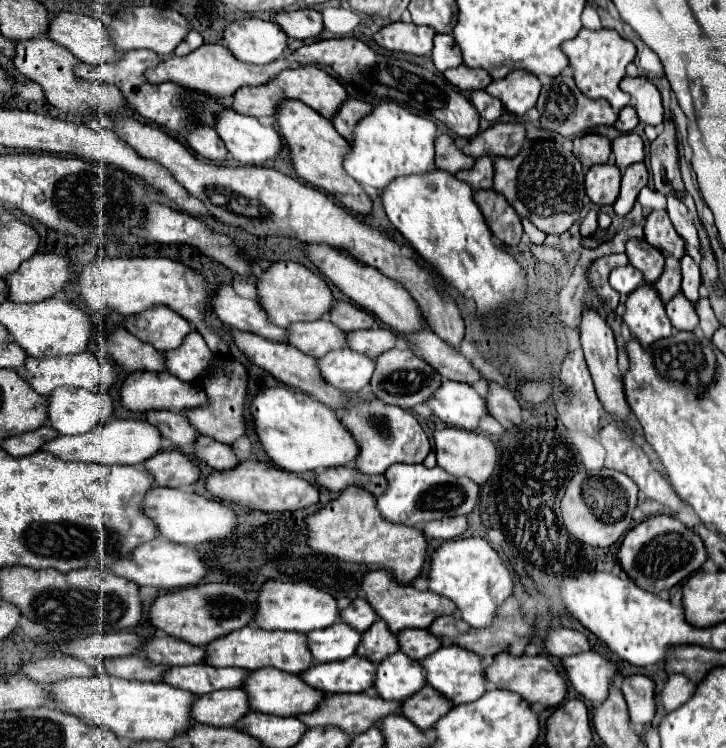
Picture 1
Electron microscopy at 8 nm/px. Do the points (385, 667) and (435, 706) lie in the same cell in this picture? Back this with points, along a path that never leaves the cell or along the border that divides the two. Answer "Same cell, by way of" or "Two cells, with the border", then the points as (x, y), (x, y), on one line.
Two cells, with the border (400, 703), (404, 702), (405, 700), (408, 700), (409, 696), (414, 696), (419, 690), (421, 690), (421, 688), (423, 688), (423, 686), (426, 685)

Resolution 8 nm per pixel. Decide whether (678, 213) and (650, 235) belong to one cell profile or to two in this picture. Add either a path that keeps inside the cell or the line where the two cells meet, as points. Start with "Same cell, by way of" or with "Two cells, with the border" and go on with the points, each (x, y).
Two cells, with the border (666, 210), (677, 234), (681, 236), (686, 245)

